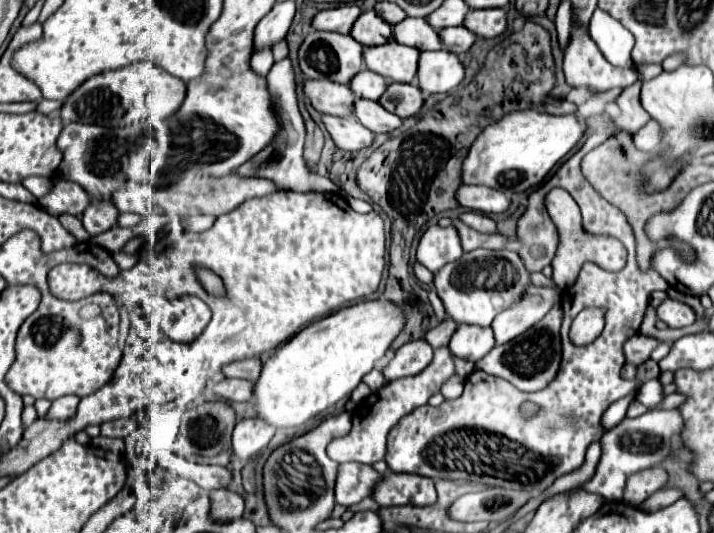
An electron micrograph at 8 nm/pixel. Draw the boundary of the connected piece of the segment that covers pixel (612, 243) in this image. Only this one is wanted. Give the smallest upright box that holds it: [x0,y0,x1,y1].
[544,191,624,289]

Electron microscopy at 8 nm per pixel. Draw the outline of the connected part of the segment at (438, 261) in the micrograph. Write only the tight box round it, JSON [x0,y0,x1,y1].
[416,225,464,273]

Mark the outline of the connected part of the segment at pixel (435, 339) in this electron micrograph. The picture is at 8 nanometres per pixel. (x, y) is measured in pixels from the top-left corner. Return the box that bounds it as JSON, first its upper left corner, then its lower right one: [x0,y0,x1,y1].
[424,319,456,349]

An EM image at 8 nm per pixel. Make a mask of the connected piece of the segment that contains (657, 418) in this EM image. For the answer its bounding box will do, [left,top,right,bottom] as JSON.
[580,409,682,501]

